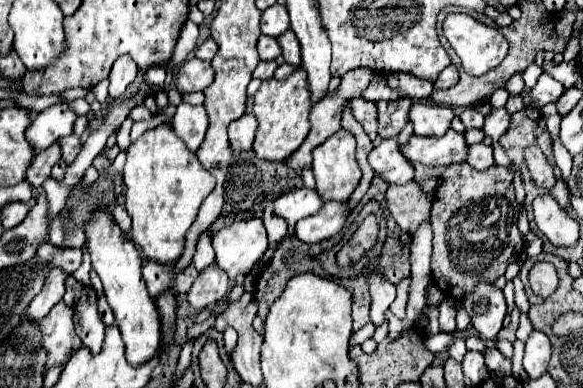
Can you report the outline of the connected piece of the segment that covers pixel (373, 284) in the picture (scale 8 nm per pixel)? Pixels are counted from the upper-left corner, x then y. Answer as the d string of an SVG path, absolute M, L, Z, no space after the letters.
M373 268L373 272L369 270L365 274L365 280L369 284L369 294L371 294L371 314L369 320L375 328L379 328L383 324L383 314L387 312L387 308L391 306L391 302L395 300L395 286L383 278L383 272L379 268Z

